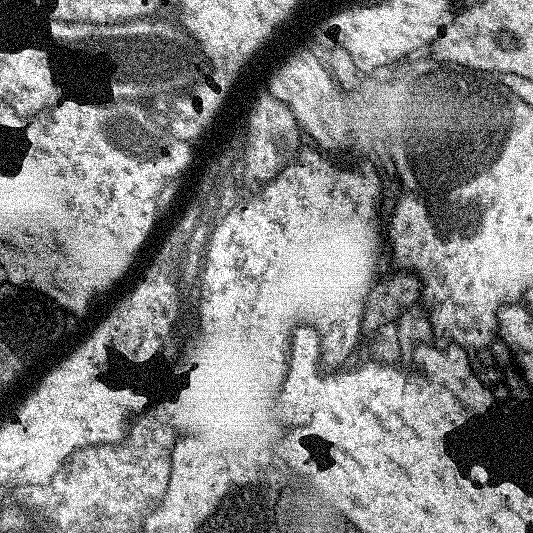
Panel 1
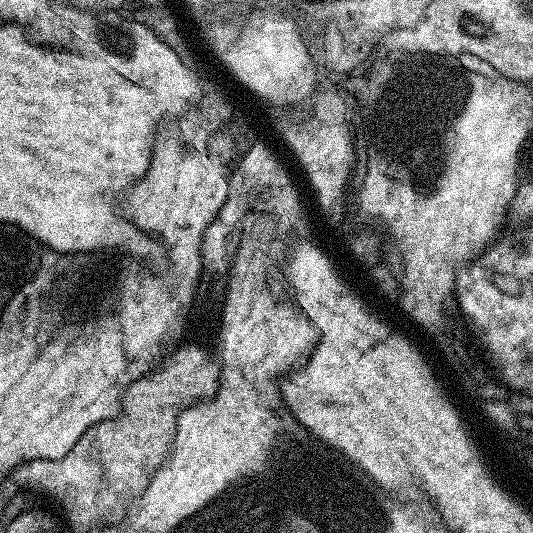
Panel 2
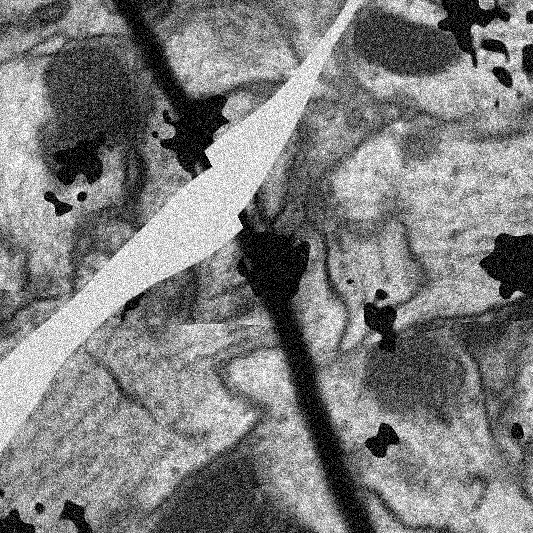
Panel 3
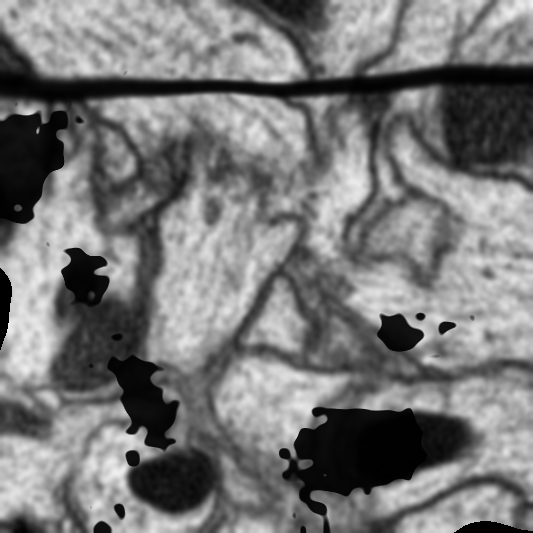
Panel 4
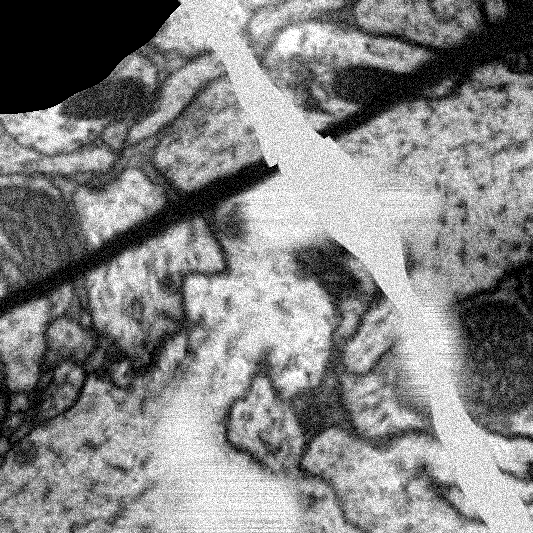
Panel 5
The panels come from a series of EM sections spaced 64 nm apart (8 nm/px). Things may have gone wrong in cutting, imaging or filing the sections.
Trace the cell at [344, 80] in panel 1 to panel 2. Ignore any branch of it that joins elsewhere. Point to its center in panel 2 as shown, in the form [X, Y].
[339, 60]

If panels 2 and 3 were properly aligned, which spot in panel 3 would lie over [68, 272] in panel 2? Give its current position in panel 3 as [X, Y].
[423, 339]

